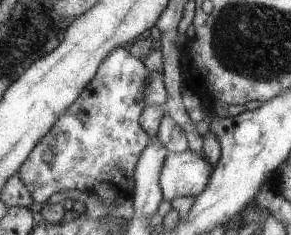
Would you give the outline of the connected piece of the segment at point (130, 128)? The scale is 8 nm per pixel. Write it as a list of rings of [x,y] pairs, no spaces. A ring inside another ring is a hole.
[[[115,46],[103,58],[95,76],[83,88],[79,97],[75,98],[75,101],[53,122],[53,126],[31,150],[29,157],[18,170],[17,178],[29,192],[32,202],[41,204],[54,193],[74,189],[77,192],[91,192],[99,196],[101,204],[105,206],[113,204],[117,198],[131,199],[134,188],[133,170],[150,138],[139,125],[139,116],[147,106],[145,86],[149,84],[149,72],[144,62],[131,56],[127,47]],[[45,150],[50,150],[53,154],[49,162],[43,160]]]

